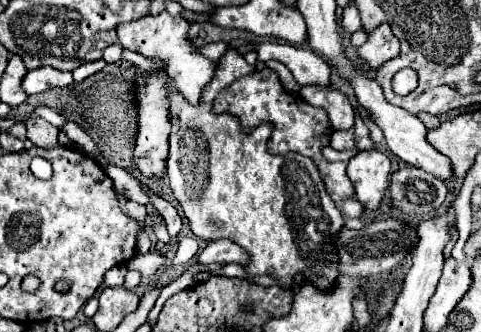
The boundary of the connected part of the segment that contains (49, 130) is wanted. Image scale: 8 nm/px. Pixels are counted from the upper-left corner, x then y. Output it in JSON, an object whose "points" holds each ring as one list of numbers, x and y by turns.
{"points":[[30,118,26,122,26,128,28,128,28,140,34,146,44,148,44,150,60,146,60,142,58,142,58,128,52,126,50,122,46,122,42,118]]}

